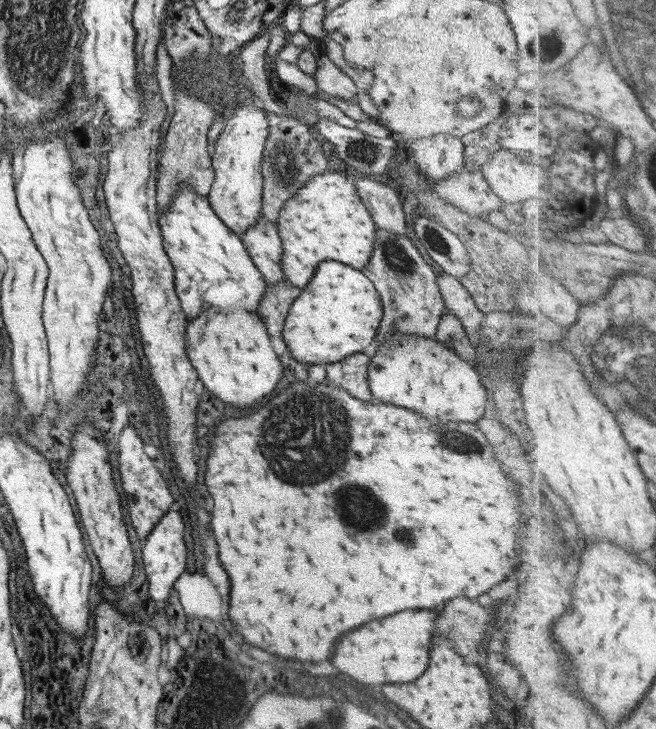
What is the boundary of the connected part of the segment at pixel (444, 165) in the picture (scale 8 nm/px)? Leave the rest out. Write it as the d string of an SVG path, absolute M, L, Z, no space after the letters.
M392 132L410 152L411 160L430 182L439 181L464 167L463 144L458 137L438 133L411 142L402 134Z

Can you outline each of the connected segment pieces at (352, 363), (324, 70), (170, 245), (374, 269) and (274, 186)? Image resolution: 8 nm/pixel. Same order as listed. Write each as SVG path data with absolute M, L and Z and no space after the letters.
M356 353L335 363L325 363L326 382L346 389L360 400L376 402L376 398L369 389L367 370L370 359L363 353Z
M310 37L310 44L308 48L313 52L317 69L315 75L315 82L319 90L328 94L328 96L336 96L342 100L353 100L354 95L359 88L356 87L354 80L349 78L342 70L330 60L328 57L327 47L320 39Z
M188 183L177 190L171 202L173 203L170 203L165 213L158 214L158 225L163 236L163 247L174 267L176 294L187 318L193 319L200 311L205 311L204 308L215 308L221 313L231 313L236 309L246 309L256 313L268 283L252 262L252 257L243 245L241 237L220 220L207 197L194 192Z
M377 227L374 250L372 250L368 266L362 272L374 282L376 290L382 296L384 316L382 316L380 332L376 340L378 345L393 335L390 332L398 336L414 335L428 339L435 338L436 327L440 324L445 309L438 288L437 275L406 235Z
M267 112L267 117L269 135L261 162L264 177L261 214L264 218L276 222L280 208L294 192L298 192L298 188L312 175L327 172L328 160L322 155L321 143L311 135L309 125L292 115Z

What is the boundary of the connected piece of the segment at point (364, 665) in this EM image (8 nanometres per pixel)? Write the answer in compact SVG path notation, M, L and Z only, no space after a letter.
M406 610L406 612L398 612L390 618L382 618L382 620L374 620L368 622L360 628L356 628L354 632L348 632L346 636L342 636L334 648L332 654L332 664L340 670L350 674L354 680L358 682L366 682L366 684L388 684L388 683L411 683L414 682L426 670L429 663L431 644L433 636L439 635L435 632L435 622L440 618L438 613L425 610Z

